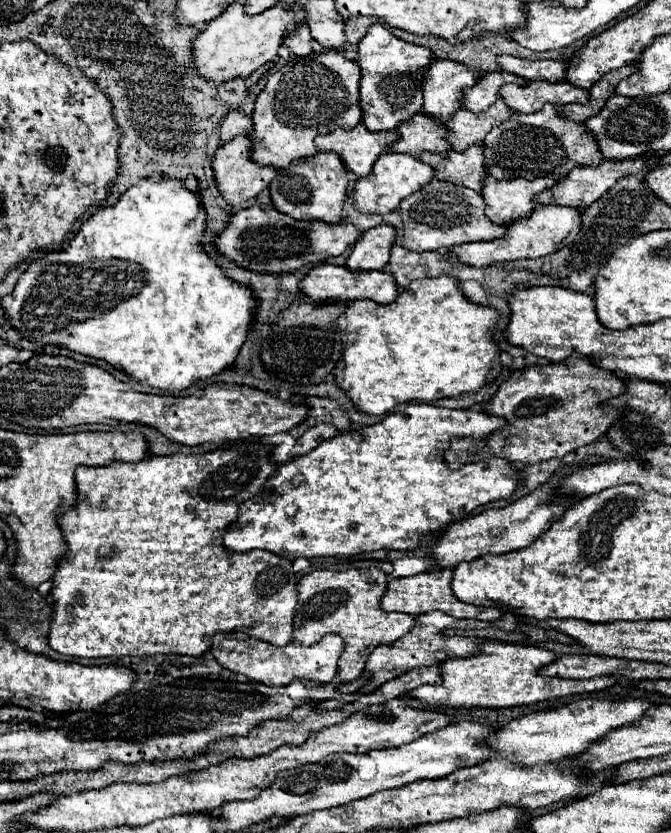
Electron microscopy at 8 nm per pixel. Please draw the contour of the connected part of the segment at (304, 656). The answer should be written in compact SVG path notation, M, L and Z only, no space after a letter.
M217 633L213 637L211 653L217 663L229 671L241 673L251 681L265 683L269 687L289 685L293 679L309 679L313 683L331 683L337 673L337 659L341 657L341 637L327 635L311 647L301 647L299 643L289 643L285 647L273 647L259 639L249 639L241 633Z

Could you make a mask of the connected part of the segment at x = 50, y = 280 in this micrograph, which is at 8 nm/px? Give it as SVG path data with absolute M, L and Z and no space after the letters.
M143 179L137 185L133 185L131 189L127 189L119 201L111 207L99 207L77 231L77 235L59 251L51 251L45 257L31 261L31 265L27 267L27 271L21 275L21 279L17 281L15 289L11 295L5 295L1 299L1 307L5 313L5 321L17 329L25 339L41 343L41 345L59 345L59 347L67 347L75 353L81 353L85 357L95 357L95 359L103 359L109 365L113 365L115 369L121 367L127 375L131 375L133 379L147 383L151 387L163 389L163 391L183 391L187 387L191 387L195 381L199 379L207 379L213 377L221 371L225 371L237 357L249 325L253 323L255 317L255 301L251 295L251 289L247 289L245 285L239 285L235 281L231 281L229 277L223 275L223 271L215 265L215 261L203 251L201 247L201 235L203 235L203 227L205 227L205 211L201 207L201 199L197 193L185 189L183 181L175 181L175 179L167 179L167 181L151 181L151 179Z

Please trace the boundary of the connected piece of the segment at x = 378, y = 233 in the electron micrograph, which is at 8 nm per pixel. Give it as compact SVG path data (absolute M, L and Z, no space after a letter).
M377 225L365 231L353 245L347 257L347 269L351 271L381 271L391 255L395 241L395 229L391 225Z

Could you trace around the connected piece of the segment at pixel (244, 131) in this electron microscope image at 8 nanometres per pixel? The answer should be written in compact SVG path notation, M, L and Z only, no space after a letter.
M231 111L223 117L221 127L219 127L219 141L229 143L237 135L249 135L251 131L251 117L239 111Z

